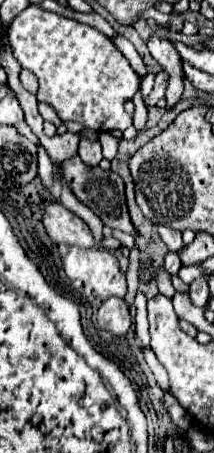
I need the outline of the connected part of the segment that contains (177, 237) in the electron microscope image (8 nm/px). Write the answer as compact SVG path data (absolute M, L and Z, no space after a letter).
M156 225L156 231L160 235L160 239L168 245L170 251L180 251L184 247L182 243L182 233L176 231L176 229L170 229L170 227L164 227L164 225Z

